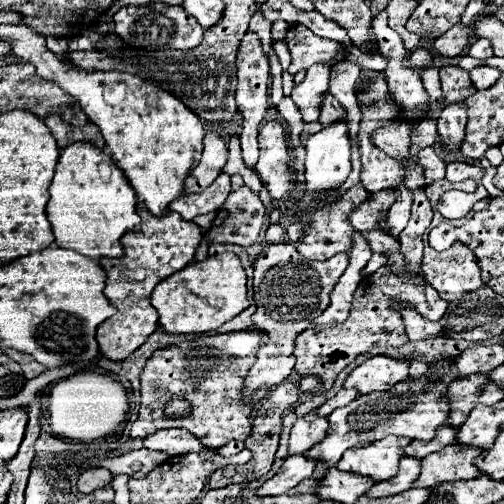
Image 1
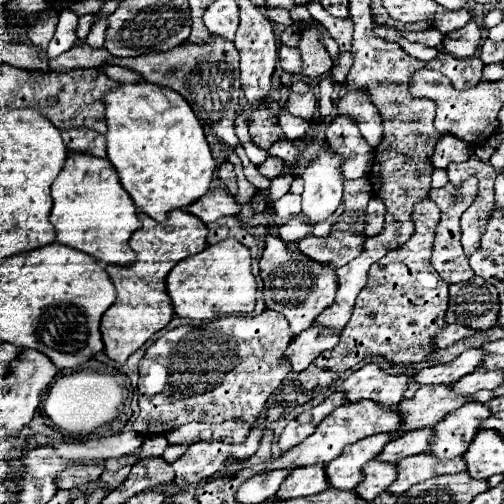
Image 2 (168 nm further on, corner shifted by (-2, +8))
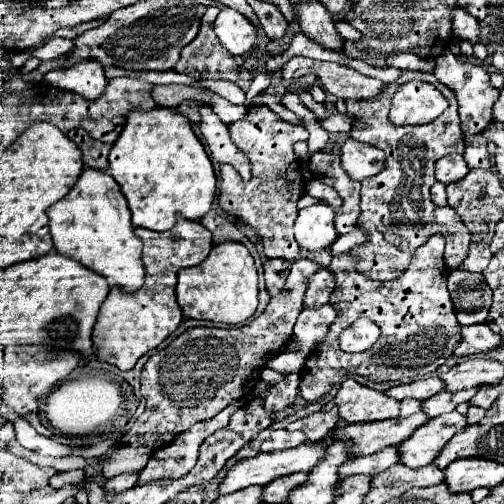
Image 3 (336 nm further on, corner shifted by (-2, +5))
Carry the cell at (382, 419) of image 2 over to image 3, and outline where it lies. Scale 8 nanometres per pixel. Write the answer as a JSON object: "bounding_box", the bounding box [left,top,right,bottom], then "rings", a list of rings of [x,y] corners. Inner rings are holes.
{"bounding_box":[218,441,328,495],"rings":[[[316,441],[316,443],[304,443],[300,447],[294,447],[294,449],[288,449],[288,451],[276,451],[276,453],[258,453],[256,457],[250,457],[250,459],[242,459],[238,461],[228,473],[226,477],[220,481],[218,485],[218,493],[220,495],[228,495],[228,493],[234,493],[234,491],[240,491],[244,487],[250,487],[250,485],[264,485],[264,483],[270,483],[272,479],[276,477],[282,477],[282,475],[290,475],[290,473],[296,473],[296,471],[310,471],[316,461],[324,455],[328,443],[324,441]]]}

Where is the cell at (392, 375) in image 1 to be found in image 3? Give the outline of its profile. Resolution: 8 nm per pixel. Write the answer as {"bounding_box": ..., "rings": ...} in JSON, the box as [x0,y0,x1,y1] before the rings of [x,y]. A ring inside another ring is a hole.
{"bounding_box":[328,379,400,423],"rings":[[[346,379],[328,407],[340,409],[340,419],[346,423],[372,423],[394,419],[400,413],[400,401],[388,399],[382,391],[358,385],[354,379]]]}

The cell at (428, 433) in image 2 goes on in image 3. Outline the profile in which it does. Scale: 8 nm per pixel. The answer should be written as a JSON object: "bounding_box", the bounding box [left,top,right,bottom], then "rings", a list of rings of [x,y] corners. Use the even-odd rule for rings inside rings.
{"bounding_box":[338,447,398,477],"rings":[[[386,447],[374,455],[368,455],[368,457],[348,459],[338,471],[342,477],[348,477],[348,475],[370,475],[372,477],[376,473],[386,471],[388,467],[392,467],[396,463],[398,463],[396,447]]]}

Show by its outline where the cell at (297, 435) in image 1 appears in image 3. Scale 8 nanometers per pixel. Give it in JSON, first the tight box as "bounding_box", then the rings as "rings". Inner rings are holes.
{"bounding_box":[260,429,306,451],"rings":[[[278,429],[272,431],[272,435],[262,443],[260,451],[284,451],[284,449],[294,449],[298,445],[306,443],[304,433],[300,431],[286,431],[286,429]]]}

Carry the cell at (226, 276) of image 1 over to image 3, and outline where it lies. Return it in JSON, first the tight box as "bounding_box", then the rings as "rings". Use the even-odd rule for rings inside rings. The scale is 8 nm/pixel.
{"bounding_box":[176,241,258,325],"rings":[[[234,241],[214,245],[200,265],[178,273],[176,297],[184,315],[190,319],[206,319],[224,325],[250,319],[258,307],[258,271],[250,251]]]}

